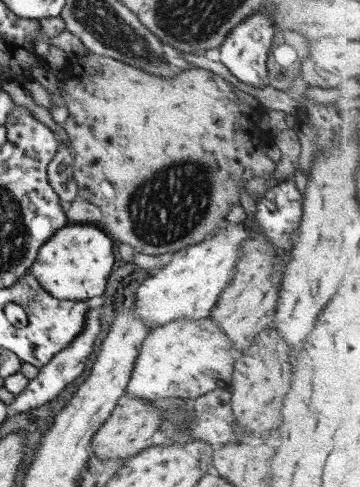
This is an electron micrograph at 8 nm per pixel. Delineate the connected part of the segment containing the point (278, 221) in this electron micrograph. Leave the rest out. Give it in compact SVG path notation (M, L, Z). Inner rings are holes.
M285 179L255 201L255 221L274 249L291 250L302 217L302 198L293 181Z

